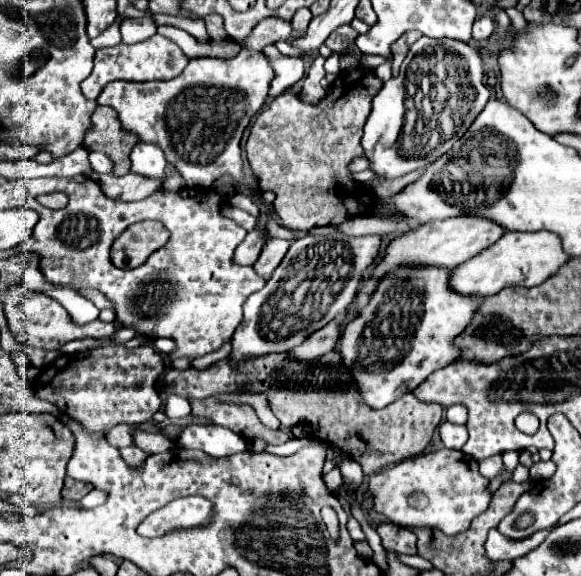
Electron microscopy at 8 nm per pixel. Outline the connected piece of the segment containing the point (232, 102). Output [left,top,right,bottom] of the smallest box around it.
[97,50,273,188]

